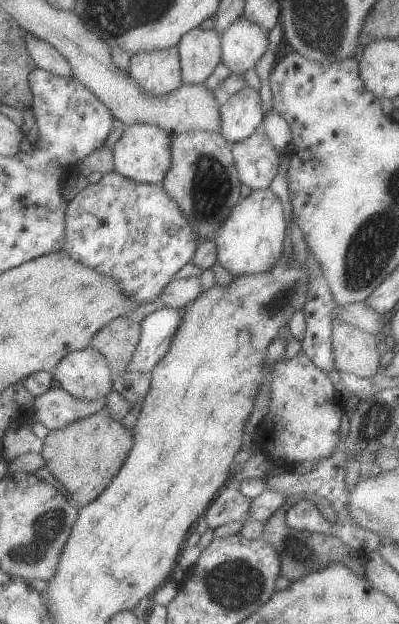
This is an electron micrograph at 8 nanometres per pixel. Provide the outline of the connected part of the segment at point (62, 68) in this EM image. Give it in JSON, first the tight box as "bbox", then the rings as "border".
{"bbox":[26,30,75,77],"border":[[[27,30],[26,41],[28,41],[28,47],[40,68],[48,69],[48,71],[62,75],[62,77],[75,75],[72,62],[50,41],[46,41],[46,39]]]}

